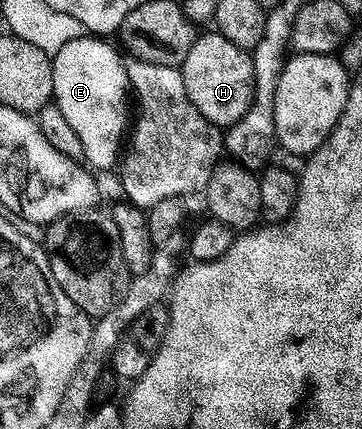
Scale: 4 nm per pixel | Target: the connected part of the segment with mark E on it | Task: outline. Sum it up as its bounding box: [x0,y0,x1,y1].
[52,34,130,170]

